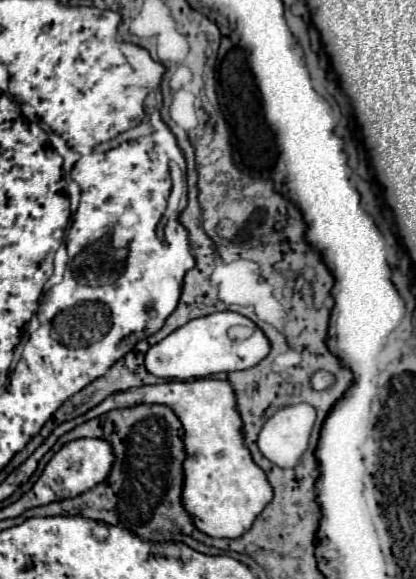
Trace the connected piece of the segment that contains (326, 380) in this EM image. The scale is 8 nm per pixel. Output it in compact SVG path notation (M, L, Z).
M324 370L316 371L310 380L312 388L316 391L324 391L328 387L332 387L336 383L336 377L332 373L328 373Z

